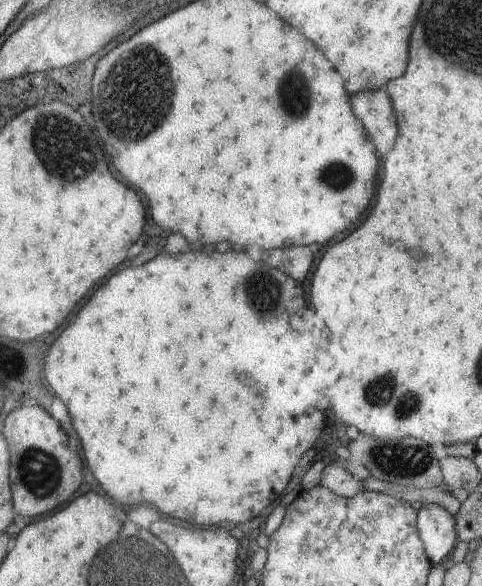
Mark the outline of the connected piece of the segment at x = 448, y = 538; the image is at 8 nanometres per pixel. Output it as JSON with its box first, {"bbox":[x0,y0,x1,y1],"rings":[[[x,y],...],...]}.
{"bbox":[415,503,458,564],"rings":[[[427,503],[417,511],[415,522],[431,564],[444,564],[458,541],[454,516],[439,503]]]}

